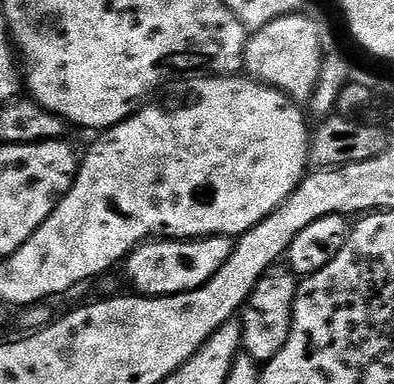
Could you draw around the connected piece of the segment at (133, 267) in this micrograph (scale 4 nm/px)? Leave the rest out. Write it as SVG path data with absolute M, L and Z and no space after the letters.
M204 236L196 240L154 238L143 242L126 257L124 269L135 293L140 296L175 296L204 286L228 262L234 240L228 236Z

